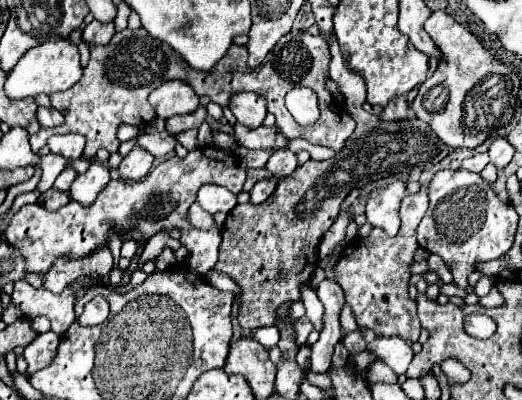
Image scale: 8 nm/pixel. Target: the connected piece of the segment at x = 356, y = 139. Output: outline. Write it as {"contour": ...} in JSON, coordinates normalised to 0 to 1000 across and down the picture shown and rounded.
{"contour":[[[628,93],[636,128],[632,198],[651,218],[663,273],[682,303],[682,323],[644,393],[625,403],[586,403],[567,428],[533,453],[525,488],[498,508],[452,513],[425,568],[425,608],[410,678],[437,688],[460,723],[456,808],[467,823],[494,823],[529,808],[529,778],[544,758],[579,748],[575,718],[590,713],[609,668],[609,613],[617,588],[632,573],[651,533],[663,478],[690,473],[713,453],[759,438],[785,438],[797,418],[805,428],[831,418],[858,388],[858,368],[831,338],[831,328],[805,298],[736,303],[693,273],[697,198],[670,178],[655,148],[644,93]]]}

